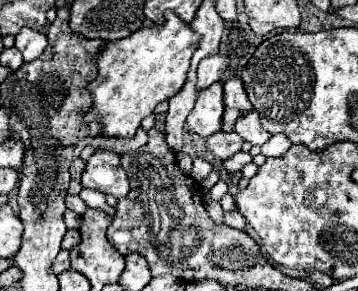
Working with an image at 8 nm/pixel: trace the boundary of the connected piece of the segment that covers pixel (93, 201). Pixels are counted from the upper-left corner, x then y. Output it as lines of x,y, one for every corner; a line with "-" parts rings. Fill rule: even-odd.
83,188
80,191
80,199
84,199
84,203
90,208
104,211
104,213
108,213
110,217
116,215
116,209
107,204
106,195
95,189
-
100,199
102,199
102,201
100,201

